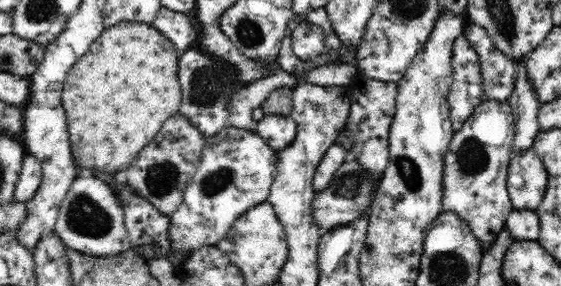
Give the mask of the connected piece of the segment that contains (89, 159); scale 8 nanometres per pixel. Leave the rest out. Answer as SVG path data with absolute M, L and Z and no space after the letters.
M120 22L106 28L66 75L62 85L62 107L66 110L66 122L70 132L70 152L76 169L103 170L107 173L120 171L122 174L146 147L162 125L180 109L182 86L178 79L180 54L170 38L142 22Z

